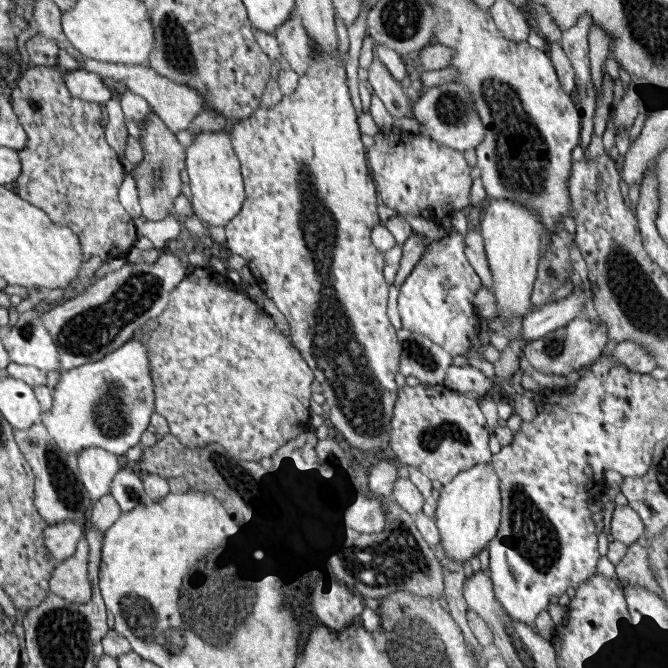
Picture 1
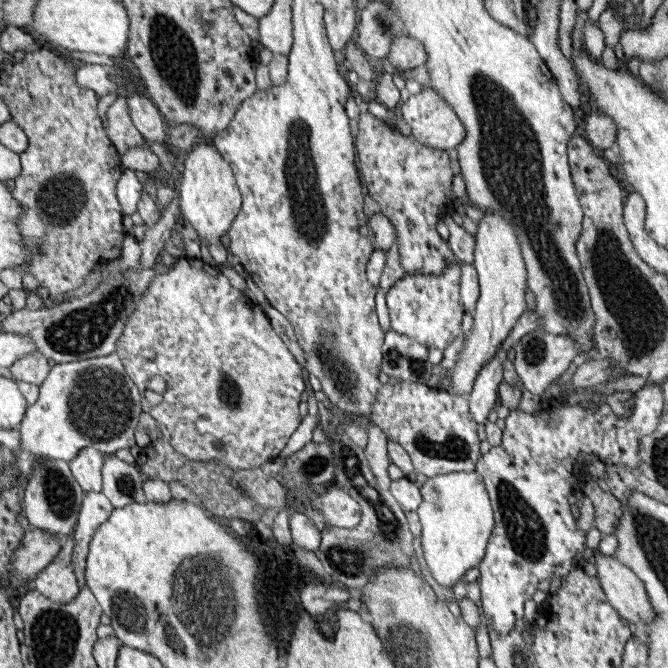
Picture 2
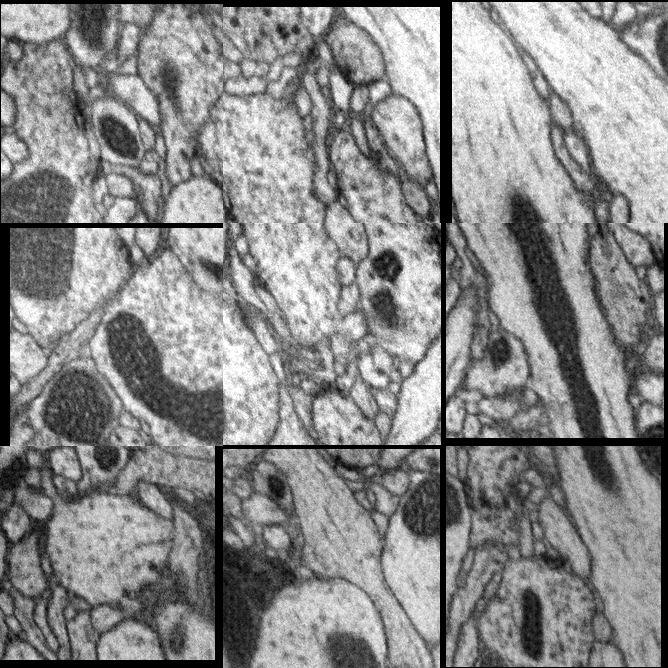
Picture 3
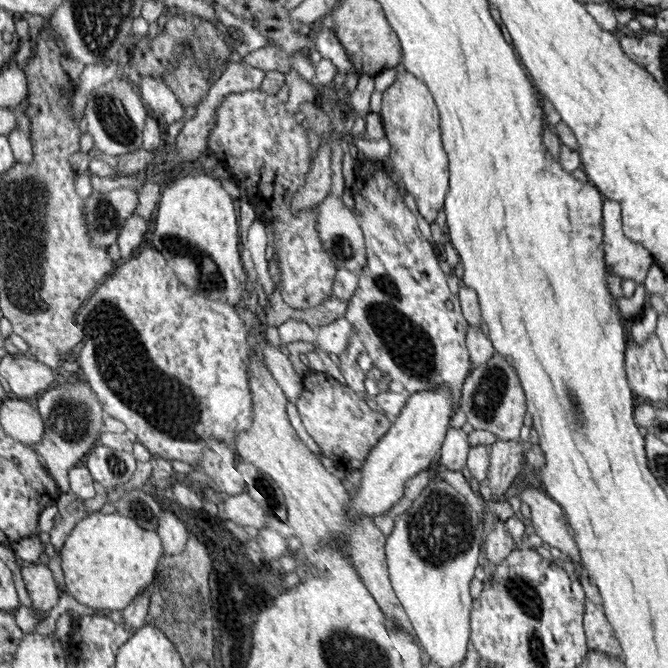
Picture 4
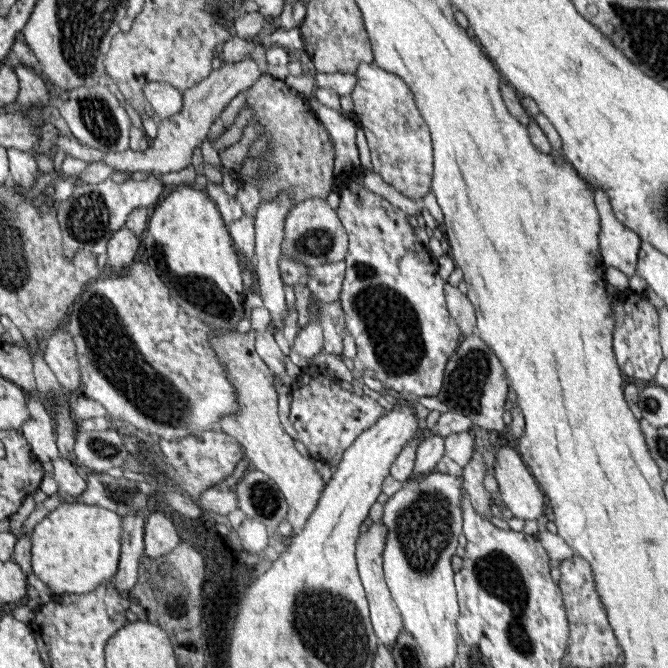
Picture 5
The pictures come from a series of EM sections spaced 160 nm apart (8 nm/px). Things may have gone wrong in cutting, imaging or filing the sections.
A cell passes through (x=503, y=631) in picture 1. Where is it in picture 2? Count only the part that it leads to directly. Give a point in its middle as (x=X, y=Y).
(x=514, y=653)

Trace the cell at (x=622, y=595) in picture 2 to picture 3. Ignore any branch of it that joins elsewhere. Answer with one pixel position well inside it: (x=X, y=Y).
(x=559, y=531)

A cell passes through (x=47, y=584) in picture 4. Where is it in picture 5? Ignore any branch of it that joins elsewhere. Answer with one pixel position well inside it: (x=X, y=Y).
(x=9, y=585)

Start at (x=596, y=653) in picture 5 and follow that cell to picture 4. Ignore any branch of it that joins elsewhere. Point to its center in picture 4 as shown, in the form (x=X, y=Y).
(x=602, y=637)

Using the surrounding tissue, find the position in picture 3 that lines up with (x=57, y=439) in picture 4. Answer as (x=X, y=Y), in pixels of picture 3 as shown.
(x=54, y=430)

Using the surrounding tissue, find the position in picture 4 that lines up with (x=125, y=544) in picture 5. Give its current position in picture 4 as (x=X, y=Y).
(x=136, y=553)

